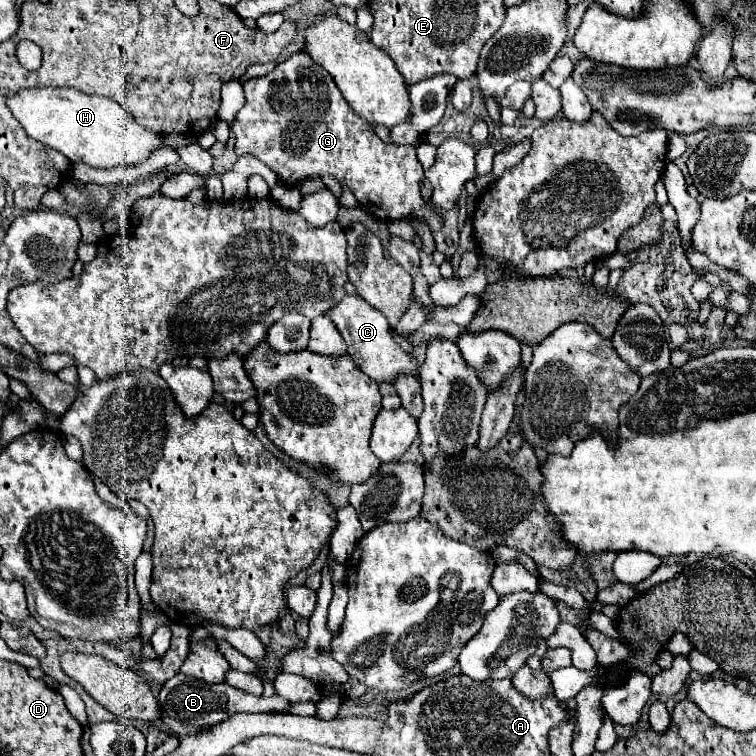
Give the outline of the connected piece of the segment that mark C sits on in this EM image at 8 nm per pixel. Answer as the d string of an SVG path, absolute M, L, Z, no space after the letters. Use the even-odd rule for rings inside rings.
M344 295L342 301L338 305L334 305L334 309L330 309L328 317L334 321L340 335L346 339L348 355L368 377L372 377L374 381L392 383L392 379L398 373L414 375L416 359L400 349L400 345L392 337L392 331L390 331L386 317L382 317L382 313L378 309L374 309L370 303L366 303L362 297Z

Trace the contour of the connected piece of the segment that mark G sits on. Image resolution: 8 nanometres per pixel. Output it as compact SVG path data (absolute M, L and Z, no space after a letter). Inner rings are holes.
M304 51L294 53L294 55L288 57L286 61L278 63L278 67L276 67L272 73L244 81L244 93L246 93L246 105L238 111L238 115L236 115L234 123L232 123L232 131L234 131L234 135L236 135L236 155L254 155L254 157L260 159L262 163L266 163L266 165L278 175L278 179L280 179L282 183L286 183L286 185L296 185L296 183L300 183L300 181L304 181L304 179L322 177L322 175L326 175L326 173L328 173L328 175L334 175L340 183L346 183L346 185L350 187L350 191L354 193L354 197L358 199L358 203L360 203L370 215L374 215L376 219L380 219L380 221L422 219L424 223L432 225L432 227L430 227L432 233L438 233L438 231L442 229L442 225L444 225L444 213L438 211L438 209L434 209L434 207L422 197L422 193L420 193L420 181L422 181L424 175L422 175L422 165L420 165L420 161L416 159L416 147L414 147L414 145L388 145L388 143L384 143L384 141L372 131L374 125L370 125L370 121L362 121L362 117L358 117L358 115L350 109L350 105L346 105L346 99L342 97L338 85L334 85L334 79L330 77L330 73L326 73L326 69L322 69L320 65L316 65L316 63L310 59L308 53L304 53Z

